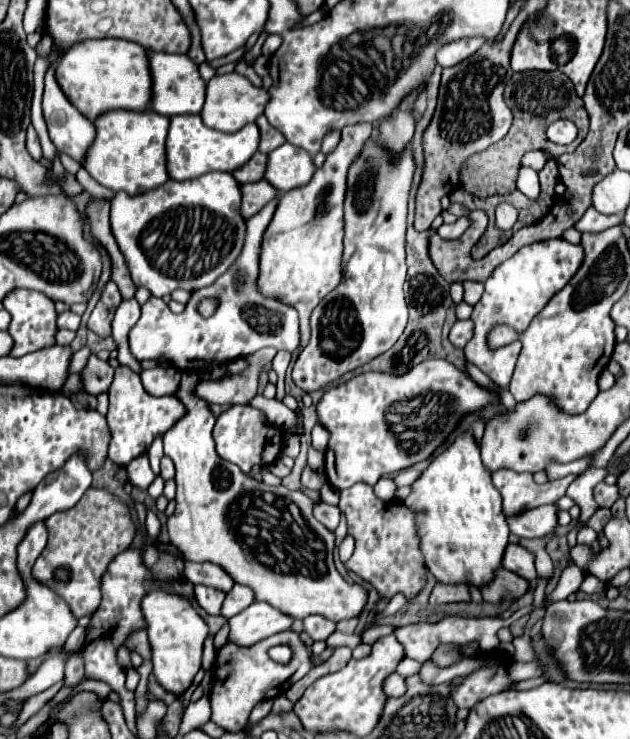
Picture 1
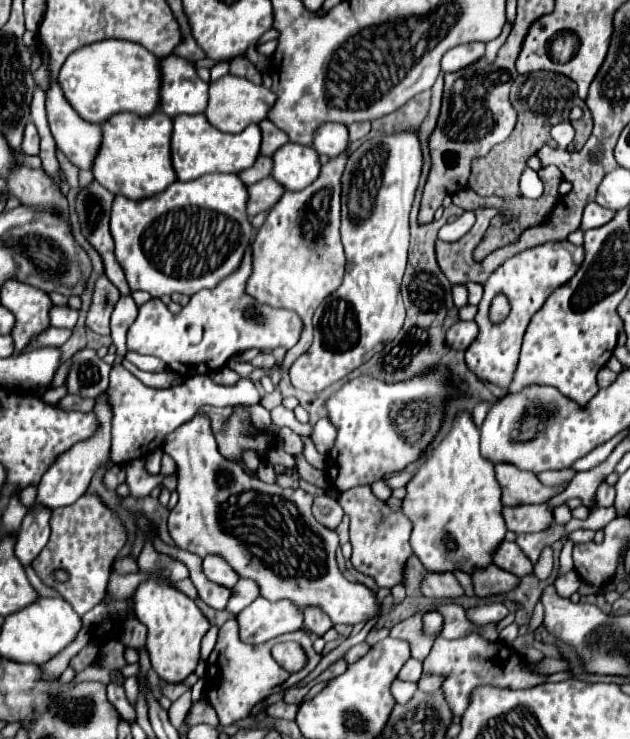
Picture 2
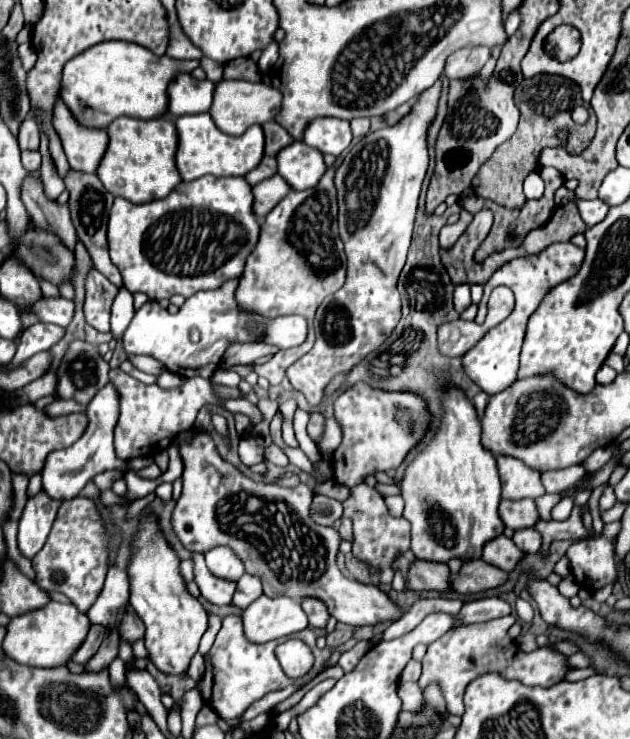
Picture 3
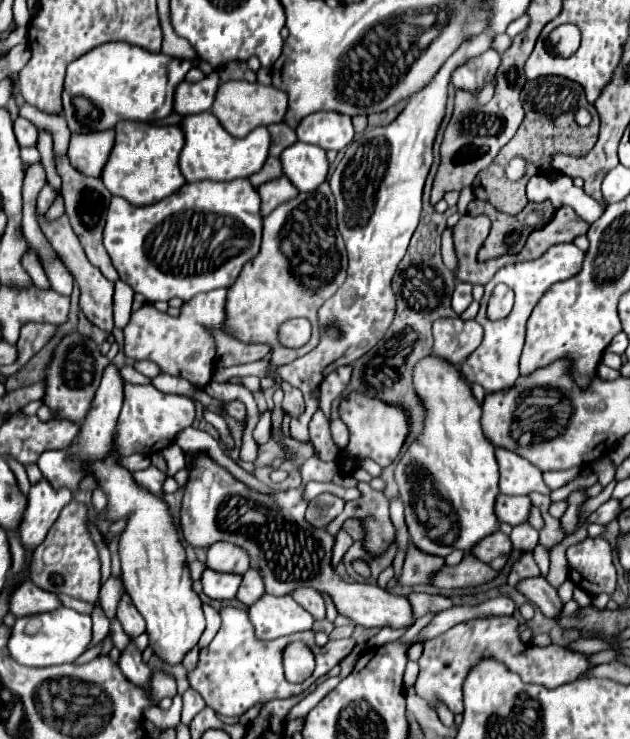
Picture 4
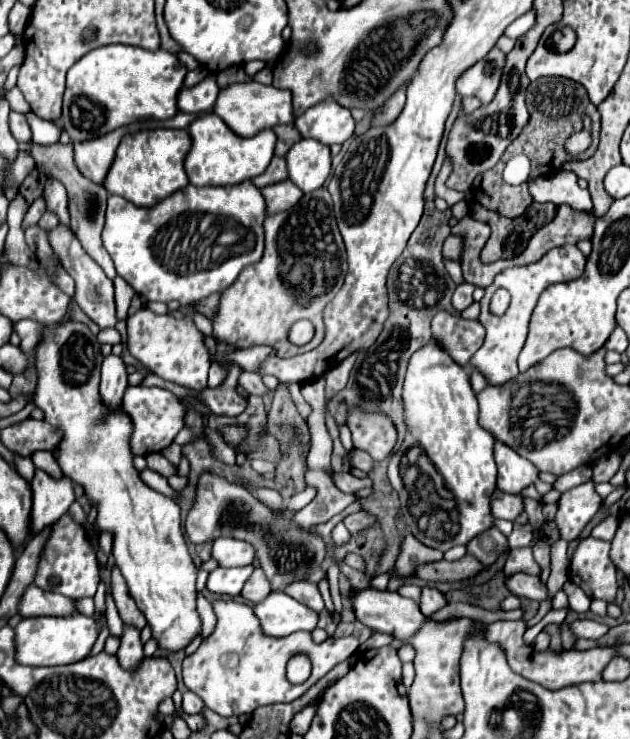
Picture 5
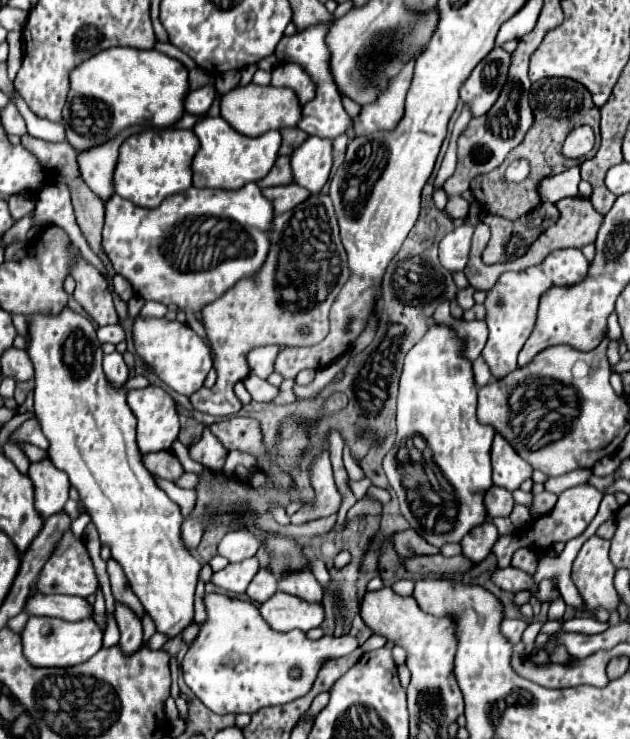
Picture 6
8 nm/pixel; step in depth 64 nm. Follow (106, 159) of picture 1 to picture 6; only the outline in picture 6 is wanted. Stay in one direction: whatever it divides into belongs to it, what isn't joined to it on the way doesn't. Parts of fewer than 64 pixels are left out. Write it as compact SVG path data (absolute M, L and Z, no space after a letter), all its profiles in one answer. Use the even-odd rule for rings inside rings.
M156 128L126 138L119 148L118 164L114 170L114 192L136 206L156 208L164 198L192 186L190 162L196 148L198 140L194 132L180 128Z

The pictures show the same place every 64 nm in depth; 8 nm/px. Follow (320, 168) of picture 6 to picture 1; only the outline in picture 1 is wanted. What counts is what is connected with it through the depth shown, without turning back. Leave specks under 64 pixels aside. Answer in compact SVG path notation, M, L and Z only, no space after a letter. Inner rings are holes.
M286 142L268 154L264 180L270 182L278 192L288 192L292 188L308 184L314 170L316 166L312 162L312 156L302 148Z

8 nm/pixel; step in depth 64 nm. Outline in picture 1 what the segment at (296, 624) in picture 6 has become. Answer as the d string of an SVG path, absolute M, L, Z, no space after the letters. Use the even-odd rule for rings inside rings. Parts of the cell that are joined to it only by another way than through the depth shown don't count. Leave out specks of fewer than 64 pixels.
M254 602L244 612L232 616L228 640L240 646L252 646L262 638L290 630L292 618L274 610L268 602Z

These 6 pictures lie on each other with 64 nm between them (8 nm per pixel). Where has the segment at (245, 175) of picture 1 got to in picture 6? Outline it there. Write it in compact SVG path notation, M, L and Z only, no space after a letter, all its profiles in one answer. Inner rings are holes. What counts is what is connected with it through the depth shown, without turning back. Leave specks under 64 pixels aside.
M278 156L276 164L272 166L272 172L260 180L260 188L268 186L282 186L282 184L292 184L292 170L290 170L290 158L288 156Z

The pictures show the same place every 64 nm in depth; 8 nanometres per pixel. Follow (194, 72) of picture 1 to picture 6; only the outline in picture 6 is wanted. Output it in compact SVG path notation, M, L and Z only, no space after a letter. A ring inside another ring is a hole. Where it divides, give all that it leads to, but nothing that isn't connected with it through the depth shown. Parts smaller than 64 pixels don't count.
M200 86L196 90L190 90L188 96L184 98L184 110L188 114L194 114L194 116L204 116L208 112L208 108L212 106L216 98L216 88L214 86Z

